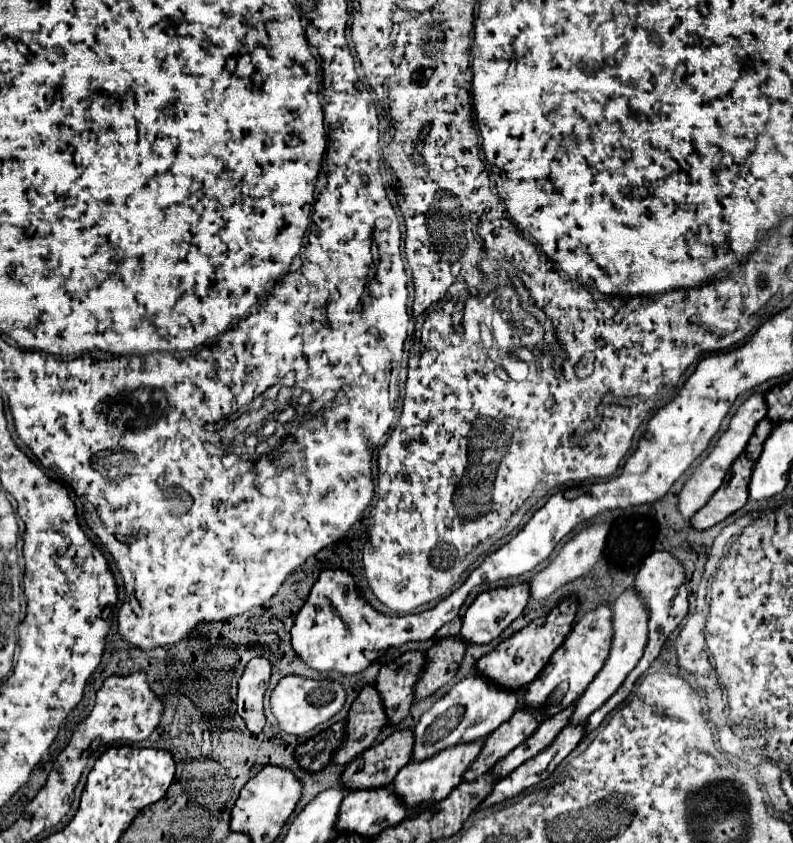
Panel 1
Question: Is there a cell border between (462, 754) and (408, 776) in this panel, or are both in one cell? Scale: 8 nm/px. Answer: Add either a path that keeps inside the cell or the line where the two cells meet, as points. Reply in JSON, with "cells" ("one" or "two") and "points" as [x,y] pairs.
{"cells":"one","points":[[435,766]]}

